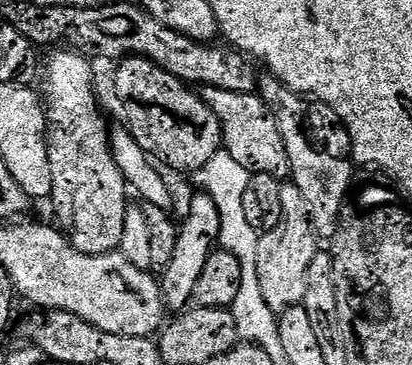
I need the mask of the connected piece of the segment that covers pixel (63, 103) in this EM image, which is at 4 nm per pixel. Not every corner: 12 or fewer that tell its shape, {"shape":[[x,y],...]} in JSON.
{"shape":[[56,48],[42,101],[50,205],[80,253],[120,249],[130,190],[93,63]]}

